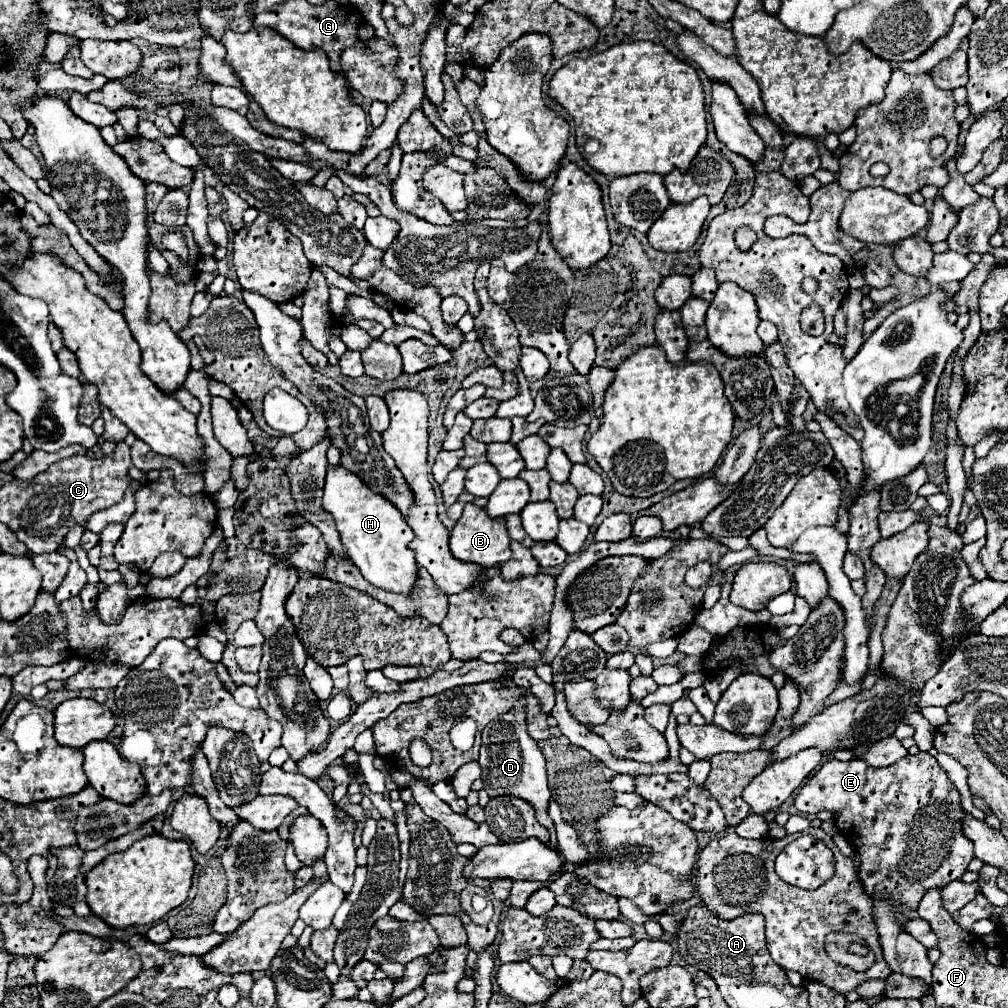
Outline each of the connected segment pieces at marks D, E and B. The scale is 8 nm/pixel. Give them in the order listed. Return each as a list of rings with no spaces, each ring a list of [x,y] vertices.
[[[517,698],[513,702],[513,708],[505,714],[501,714],[501,718],[495,718],[493,722],[487,724],[487,728],[483,730],[483,738],[481,738],[481,756],[479,756],[479,764],[483,770],[483,782],[485,782],[485,790],[487,794],[493,796],[503,796],[503,794],[511,794],[511,796],[521,796],[523,800],[529,800],[529,804],[533,804],[535,812],[537,812],[537,820],[545,826],[545,828],[553,828],[553,824],[549,824],[549,816],[545,816],[545,804],[549,804],[551,792],[547,786],[547,774],[545,774],[545,758],[537,746],[537,742],[533,742],[529,738],[527,732],[527,716],[525,716],[525,698]]]
[[[919,752],[915,756],[907,754],[889,768],[873,768],[863,758],[853,758],[849,762],[829,760],[803,782],[795,796],[795,808],[807,816],[831,810],[839,832],[859,852],[859,880],[865,893],[870,898],[889,898],[905,913],[917,908],[921,896],[929,888],[943,888],[945,884],[961,878],[973,860],[973,842],[963,834],[963,820],[967,812],[961,806],[959,792],[947,772],[927,752]]]
[[[465,504],[463,516],[451,530],[451,554],[461,562],[475,562],[483,568],[497,568],[511,558],[509,534],[505,528],[505,518],[489,518],[485,508],[475,504]]]

